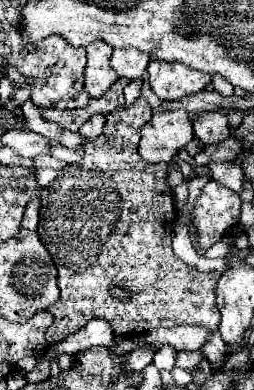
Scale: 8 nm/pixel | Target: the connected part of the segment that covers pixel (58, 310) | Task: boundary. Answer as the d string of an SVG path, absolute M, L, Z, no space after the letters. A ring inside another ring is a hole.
M144 97L136 99L136 103L132 107L122 107L118 111L112 111L106 115L106 125L104 125L104 133L86 143L84 145L84 157L76 163L72 163L70 167L62 169L58 173L58 177L40 191L40 201L42 201L42 209L40 209L40 221L38 221L38 235L44 243L44 247L48 249L48 253L52 255L54 259L54 265L58 269L58 287L60 287L60 299L48 309L52 315L54 315L54 323L48 327L48 333L46 333L46 341L48 343L54 343L54 341L62 341L64 337L68 337L70 333L74 333L76 329L84 327L90 319L104 319L110 323L110 327L116 331L116 333L130 333L130 335L142 335L142 333L148 333L150 329L154 327L174 327L174 325L200 325L200 327L206 327L206 329L212 329L216 331L218 329L218 323L220 323L220 313L216 309L216 281L220 279L221 274L216 272L204 273L182 263L174 253L172 253L172 245L170 245L170 237L172 237L172 229L176 225L176 207L174 207L174 197L172 197L172 191L166 183L166 169L168 165L166 163L156 163L156 165L150 165L146 163L140 153L138 153L138 141L140 141L140 129L142 125L146 125L152 117L152 108ZM112 287L122 287L130 293L128 299L116 299L114 295L110 295L110 289Z

